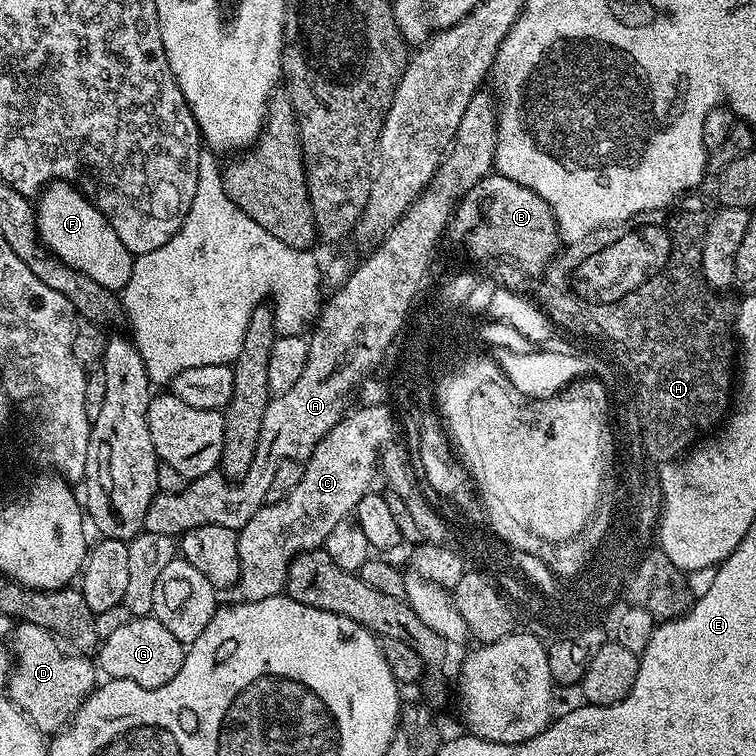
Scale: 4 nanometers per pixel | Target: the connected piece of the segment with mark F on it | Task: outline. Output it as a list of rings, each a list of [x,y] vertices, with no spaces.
[[[53,182],[39,193],[34,207],[36,234],[41,244],[63,264],[94,278],[98,286],[123,290],[126,282],[130,282],[132,252],[122,246],[122,238],[118,238],[114,226],[110,226],[108,219],[80,193],[79,188],[67,182]]]

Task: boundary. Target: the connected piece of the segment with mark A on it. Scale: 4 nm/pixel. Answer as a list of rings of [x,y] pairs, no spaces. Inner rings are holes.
[[[364,340],[354,346],[340,346],[336,352],[324,352],[324,358],[322,352],[318,352],[314,360],[306,358],[306,366],[298,382],[285,393],[273,395],[269,399],[266,414],[262,418],[262,430],[258,434],[258,446],[254,450],[254,460],[250,462],[250,470],[246,470],[239,483],[233,483],[217,470],[191,481],[188,488],[182,490],[182,494],[160,492],[150,502],[150,510],[146,510],[144,531],[178,538],[186,530],[194,530],[194,526],[210,524],[238,532],[247,524],[268,500],[270,482],[274,482],[274,470],[278,470],[278,466],[287,460],[304,462],[308,459],[331,428],[343,419],[349,407],[348,395],[355,390],[356,384],[363,385],[369,368],[378,364],[372,348]]]

